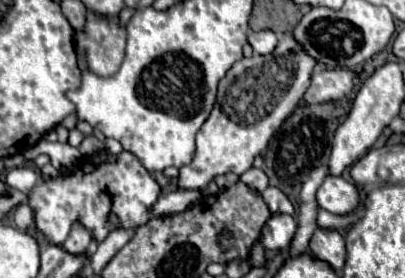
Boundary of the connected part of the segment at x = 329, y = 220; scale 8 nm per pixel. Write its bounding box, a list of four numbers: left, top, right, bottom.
[318,209,358,229]

